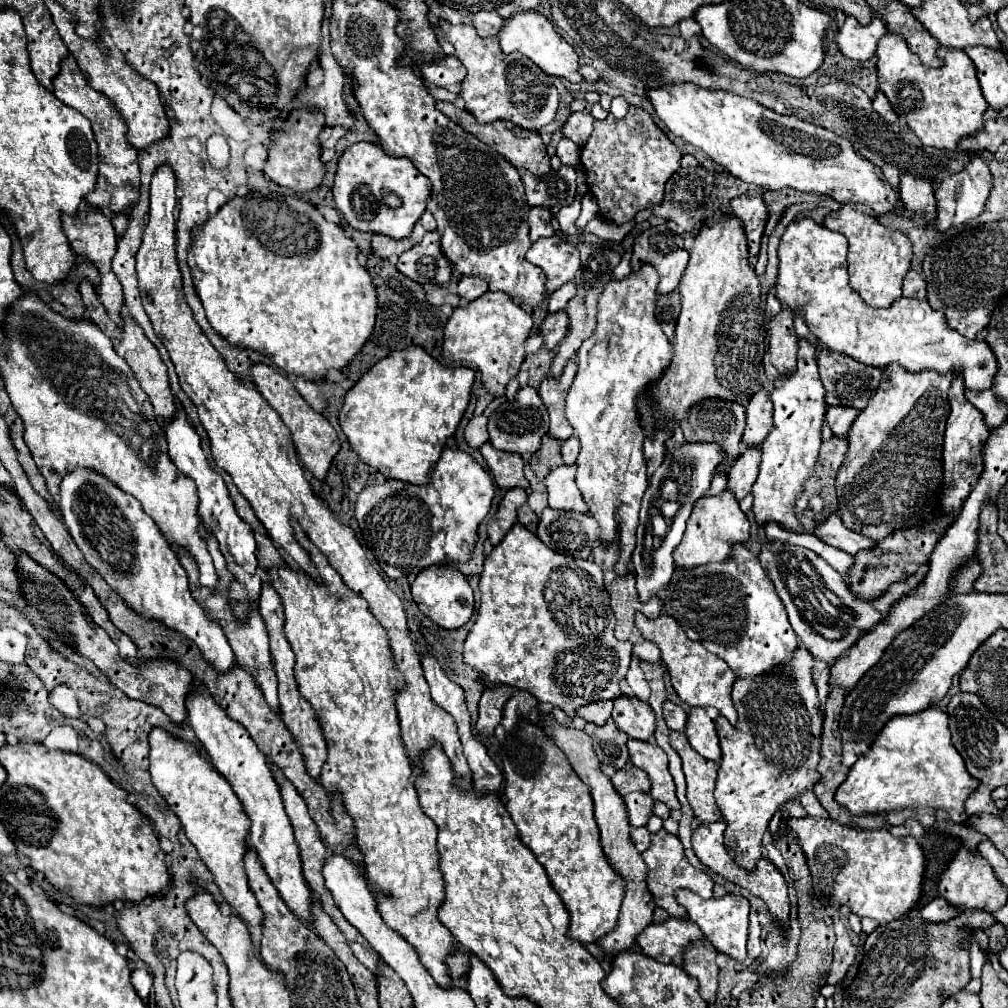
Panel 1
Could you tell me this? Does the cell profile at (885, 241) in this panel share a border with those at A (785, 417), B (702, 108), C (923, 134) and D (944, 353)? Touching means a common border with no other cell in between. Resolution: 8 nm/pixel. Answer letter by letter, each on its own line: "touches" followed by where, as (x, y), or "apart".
A: apart
B: touches (851, 204)
C: apart
D: touches (849, 275)

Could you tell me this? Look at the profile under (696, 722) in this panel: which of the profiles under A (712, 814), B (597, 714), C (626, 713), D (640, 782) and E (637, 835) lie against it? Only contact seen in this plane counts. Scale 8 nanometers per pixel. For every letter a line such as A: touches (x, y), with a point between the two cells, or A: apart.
A: touches (697, 751)
B: apart
C: apart
D: apart
E: apart

